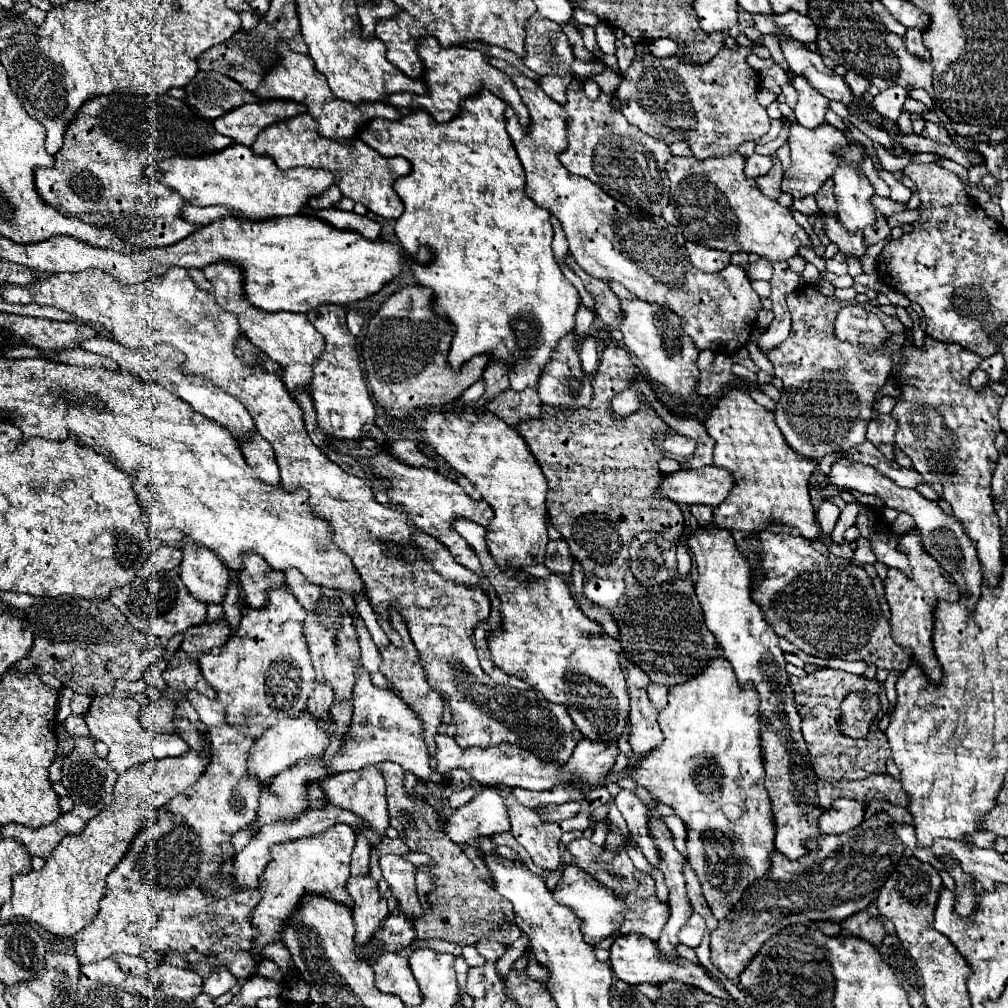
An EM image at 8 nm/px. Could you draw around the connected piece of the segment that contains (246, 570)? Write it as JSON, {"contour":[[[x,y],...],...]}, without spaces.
{"contour":[[[247,553],[247,557],[243,557],[243,565],[239,581],[245,599],[251,609],[263,609],[269,601],[269,591],[277,585],[285,585],[285,575],[271,571],[263,557],[255,557],[255,553]]]}

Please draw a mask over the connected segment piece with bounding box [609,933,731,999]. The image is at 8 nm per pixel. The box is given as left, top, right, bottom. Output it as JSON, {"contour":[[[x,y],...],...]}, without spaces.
{"contour":[[[617,935],[613,945],[611,945],[611,969],[613,973],[617,975],[617,979],[629,983],[629,985],[639,985],[639,983],[663,983],[663,981],[669,981],[669,979],[675,979],[675,981],[683,981],[691,987],[699,987],[715,997],[721,997],[721,999],[731,999],[731,995],[721,987],[717,985],[707,973],[703,967],[695,965],[695,963],[689,963],[687,959],[681,959],[681,961],[667,961],[667,959],[661,959],[657,955],[657,945],[643,937],[643,935]]]}

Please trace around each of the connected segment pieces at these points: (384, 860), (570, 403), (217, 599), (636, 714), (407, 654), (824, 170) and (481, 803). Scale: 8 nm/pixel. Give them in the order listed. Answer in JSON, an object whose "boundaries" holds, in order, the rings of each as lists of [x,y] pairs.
{"boundaries":[[[[383,855],[381,857],[381,871],[383,879],[389,883],[393,897],[399,901],[401,909],[407,913],[411,923],[421,917],[421,905],[415,891],[415,865],[407,863],[403,857],[397,855]]],[[[569,333],[567,337],[563,337],[563,341],[559,343],[559,349],[555,349],[555,361],[551,361],[551,365],[547,365],[547,369],[543,369],[543,381],[539,381],[539,389],[537,389],[541,401],[549,407],[555,409],[583,409],[591,405],[593,399],[593,387],[591,387],[591,379],[583,373],[581,369],[581,359],[579,353],[575,349],[575,335]]],[[[183,543],[183,561],[181,561],[181,579],[189,593],[203,603],[221,605],[229,585],[229,569],[223,561],[211,553],[211,549]]],[[[629,657],[627,661],[629,663],[625,669],[625,679],[631,697],[629,745],[633,751],[633,761],[639,761],[663,743],[663,733],[657,723],[657,711],[647,697],[647,675],[639,667],[635,667],[635,663]]],[[[391,609],[391,621],[393,621],[393,629],[403,637],[403,649],[397,649],[393,645],[381,649],[381,655],[383,655],[383,667],[381,667],[381,673],[389,677],[389,681],[393,683],[395,687],[395,693],[403,697],[403,701],[407,701],[415,711],[419,711],[419,717],[423,719],[423,725],[425,725],[425,737],[427,737],[427,743],[435,749],[435,735],[437,735],[437,729],[441,725],[441,713],[443,713],[443,705],[445,705],[445,697],[439,695],[427,681],[427,673],[421,665],[421,659],[419,659],[419,653],[407,633],[407,627],[403,625],[403,617],[399,617],[399,613],[395,613]]],[[[793,123],[791,135],[787,141],[791,145],[791,167],[783,175],[781,189],[791,193],[793,199],[803,199],[807,195],[819,193],[819,189],[825,185],[825,181],[833,177],[835,169],[845,163],[843,157],[839,155],[839,151],[847,149],[847,145],[849,145],[843,131],[839,131],[837,127],[833,127],[829,123],[823,123],[823,125],[819,125],[819,129],[813,129],[813,131],[803,129],[799,123]]],[[[483,789],[447,819],[447,835],[459,845],[509,829],[509,811],[499,789]]]]}

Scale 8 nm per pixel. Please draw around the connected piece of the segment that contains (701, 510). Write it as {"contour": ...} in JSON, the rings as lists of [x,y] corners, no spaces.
{"contour":[[[695,505],[691,507],[691,513],[695,515],[697,523],[701,527],[709,527],[713,523],[713,517],[711,517],[711,507],[705,507],[705,505]]]}

